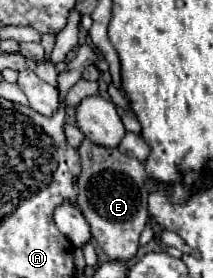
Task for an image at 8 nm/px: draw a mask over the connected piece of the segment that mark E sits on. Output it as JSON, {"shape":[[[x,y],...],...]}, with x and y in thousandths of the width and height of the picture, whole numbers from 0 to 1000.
{"shape":[[[394,504],[394,518],[376,525],[376,576],[385,626],[366,647],[366,741],[385,748],[385,770],[432,820],[432,856],[516,935],[610,942],[648,906],[648,856],[695,791],[676,590],[573,554],[563,540],[441,525],[423,504]]]}

